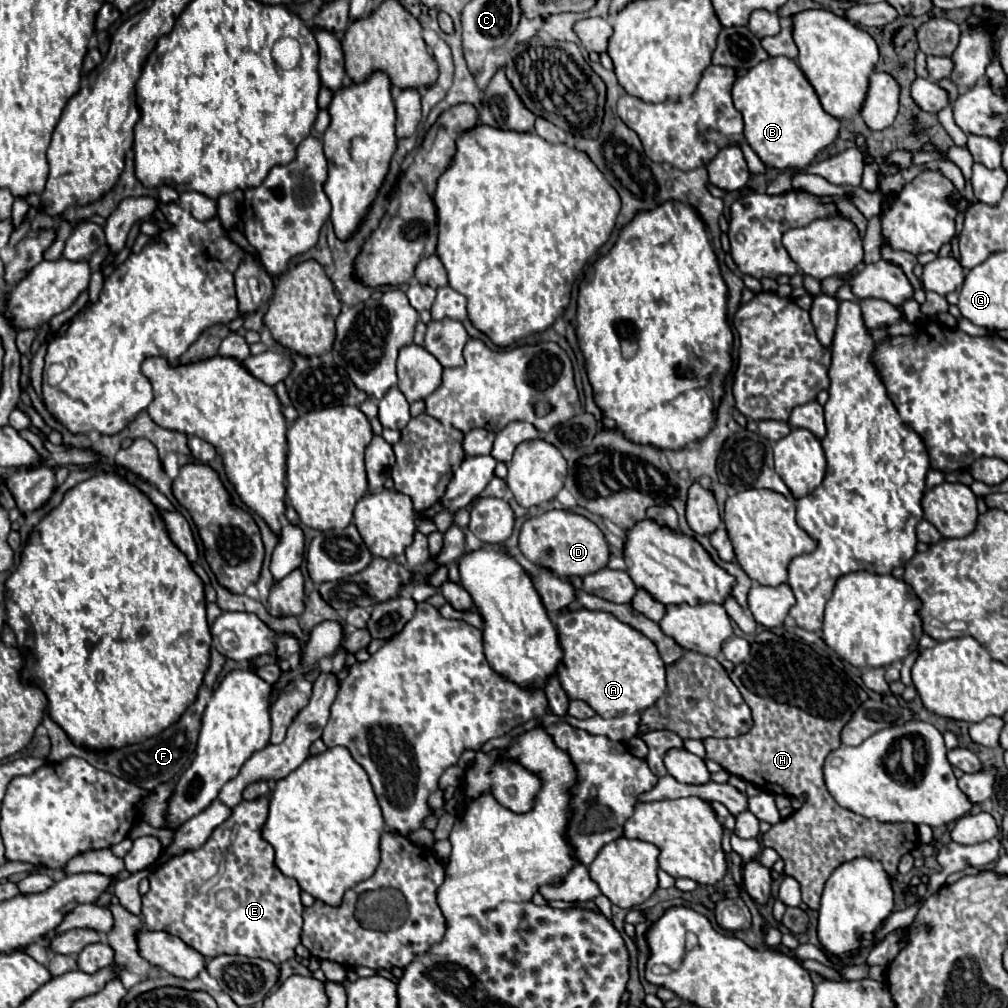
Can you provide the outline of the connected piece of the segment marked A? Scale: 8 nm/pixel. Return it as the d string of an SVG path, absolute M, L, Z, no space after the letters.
M586 608L562 612L556 620L558 642L564 652L562 662L558 664L558 680L570 700L584 700L596 714L610 718L626 712L642 712L650 708L666 692L666 666L658 654L654 642L650 642L642 632L618 622L612 614L592 612Z

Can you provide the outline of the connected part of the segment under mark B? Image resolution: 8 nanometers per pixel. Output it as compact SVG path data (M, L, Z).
M776 56L756 64L734 82L732 98L744 116L746 142L770 168L806 168L820 150L838 138L840 120L822 110L816 90L792 58Z

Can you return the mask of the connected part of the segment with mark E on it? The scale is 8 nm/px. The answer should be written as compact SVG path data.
M260 796L256 800L242 800L234 806L230 818L218 824L210 838L198 850L186 850L184 854L172 856L162 866L150 874L150 892L142 898L142 916L148 930L164 930L178 936L190 948L198 950L206 958L218 954L240 954L240 956L260 956L274 964L282 964L294 958L294 948L300 944L302 932L302 902L300 886L294 878L284 876L274 864L272 846L262 840L260 830L268 816L268 798Z

